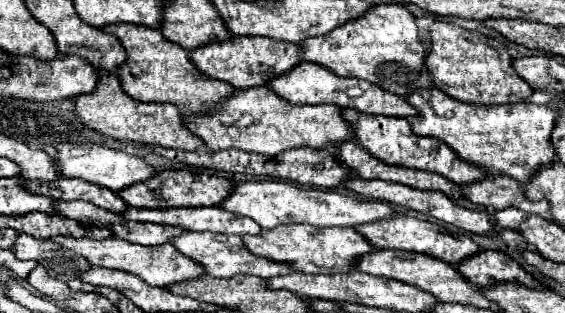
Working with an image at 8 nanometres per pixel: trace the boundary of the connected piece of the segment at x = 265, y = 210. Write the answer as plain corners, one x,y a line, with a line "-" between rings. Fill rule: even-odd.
242,180
232,186
232,192
218,204
220,208
248,216
252,218
262,230
270,230
284,222
296,222
296,224
312,224
318,228
324,226
358,226
366,222
376,222
394,216
392,208
386,202
378,200
356,200
346,194
338,192
326,192
318,188
306,188
296,186
288,182
276,182
276,180

